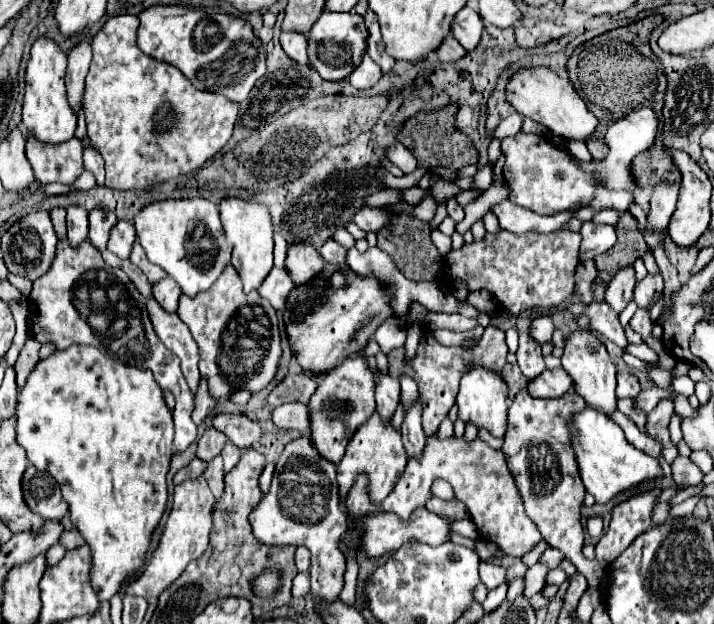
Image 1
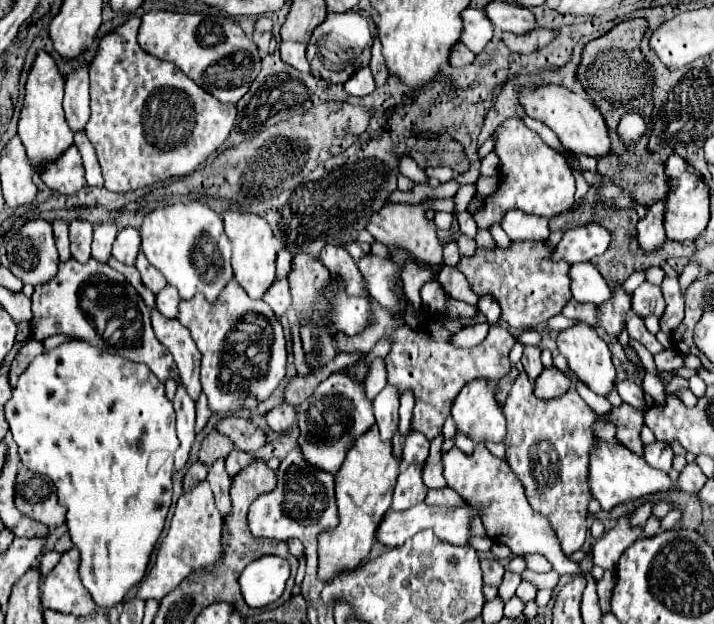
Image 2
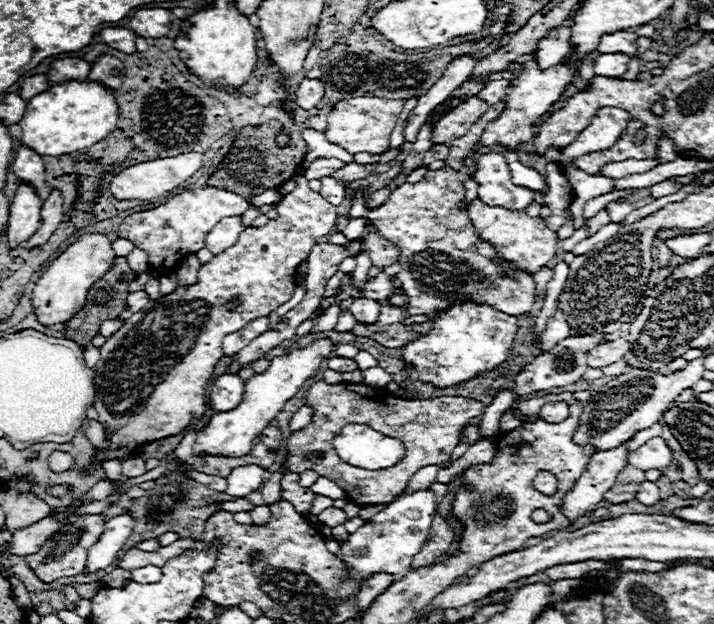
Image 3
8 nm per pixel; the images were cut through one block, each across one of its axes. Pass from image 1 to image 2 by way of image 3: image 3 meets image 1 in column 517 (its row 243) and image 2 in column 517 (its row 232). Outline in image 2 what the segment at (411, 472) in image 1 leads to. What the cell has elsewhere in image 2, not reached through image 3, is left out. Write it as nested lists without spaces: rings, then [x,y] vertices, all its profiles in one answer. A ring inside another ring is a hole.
[[[476,444],[472,454],[464,454],[460,448],[454,446],[448,452],[442,452],[440,458],[448,486],[454,492],[458,492],[480,514],[490,540],[506,544],[514,556],[524,556],[534,552],[544,554],[552,562],[554,570],[562,576],[582,574],[580,566],[572,562],[568,556],[564,556],[564,552],[560,550],[558,538],[552,532],[548,520],[528,506],[524,488],[516,478],[516,474],[512,474],[506,460],[492,456],[484,444]]]

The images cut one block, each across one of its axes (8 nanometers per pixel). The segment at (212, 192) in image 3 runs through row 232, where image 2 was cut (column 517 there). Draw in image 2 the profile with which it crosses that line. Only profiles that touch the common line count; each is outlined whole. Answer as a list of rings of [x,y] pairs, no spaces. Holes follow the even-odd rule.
[[[520,118],[506,120],[498,130],[496,152],[500,158],[500,186],[486,200],[484,210],[474,214],[478,228],[490,228],[494,222],[500,222],[508,208],[520,208],[528,214],[538,214],[552,218],[560,212],[566,212],[574,202],[576,180],[566,164],[564,156],[552,150],[542,138],[528,130]]]

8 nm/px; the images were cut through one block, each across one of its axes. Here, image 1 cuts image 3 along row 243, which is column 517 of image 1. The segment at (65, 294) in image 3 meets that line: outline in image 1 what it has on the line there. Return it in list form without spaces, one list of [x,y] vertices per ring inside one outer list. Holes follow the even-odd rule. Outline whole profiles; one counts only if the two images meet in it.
[[[526,68],[520,70],[506,86],[506,98],[508,102],[522,114],[528,116],[542,126],[546,126],[550,132],[564,140],[582,140],[586,142],[598,126],[598,118],[588,110],[586,102],[576,94],[574,86],[560,78],[550,68]]]

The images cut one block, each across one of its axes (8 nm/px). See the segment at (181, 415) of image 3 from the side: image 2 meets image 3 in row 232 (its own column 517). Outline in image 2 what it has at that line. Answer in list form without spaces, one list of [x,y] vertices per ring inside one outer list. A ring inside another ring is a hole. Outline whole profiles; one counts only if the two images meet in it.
[[[522,240],[512,242],[508,248],[496,246],[494,250],[476,248],[474,256],[460,256],[456,268],[466,274],[476,294],[490,294],[502,308],[502,320],[514,330],[522,332],[534,328],[548,318],[560,314],[560,310],[572,298],[570,294],[570,264],[566,260],[552,260],[556,246],[544,240]]]

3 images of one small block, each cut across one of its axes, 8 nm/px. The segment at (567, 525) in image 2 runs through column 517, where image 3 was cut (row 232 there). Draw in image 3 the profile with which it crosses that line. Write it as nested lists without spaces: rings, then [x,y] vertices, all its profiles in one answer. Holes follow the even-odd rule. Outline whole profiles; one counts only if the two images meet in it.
[[[440,168],[440,170],[426,172],[426,176],[416,184],[398,186],[398,190],[394,190],[394,194],[390,194],[390,198],[382,206],[370,210],[370,220],[372,220],[372,226],[378,230],[378,234],[382,234],[384,238],[388,238],[390,242],[394,242],[400,248],[402,270],[398,270],[396,278],[400,278],[400,286],[408,294],[408,304],[404,308],[396,308],[389,303],[382,304],[380,318],[376,325],[390,326],[390,324],[402,322],[410,316],[429,315],[436,310],[448,308],[452,302],[458,302],[458,300],[488,302],[496,310],[506,312],[516,318],[522,314],[528,314],[532,310],[534,302],[538,300],[534,294],[536,292],[534,280],[530,276],[524,278],[522,272],[520,272],[520,276],[512,274],[512,270],[508,270],[506,262],[496,258],[494,248],[488,246],[486,242],[478,240],[476,230],[470,226],[470,218],[468,218],[466,210],[458,212],[458,204],[462,202],[462,198],[464,198],[464,186],[458,180],[456,172],[452,168]]]

